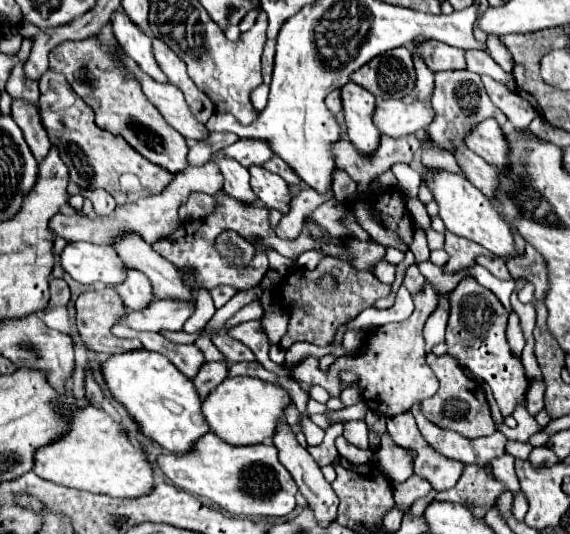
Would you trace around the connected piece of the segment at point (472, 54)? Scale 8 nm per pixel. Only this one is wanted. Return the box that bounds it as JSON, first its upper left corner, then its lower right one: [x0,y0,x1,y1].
[464,50,516,90]

